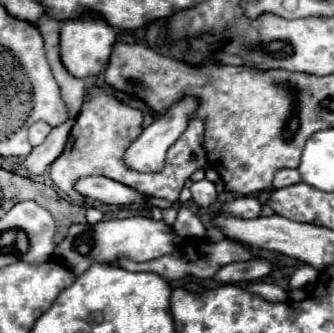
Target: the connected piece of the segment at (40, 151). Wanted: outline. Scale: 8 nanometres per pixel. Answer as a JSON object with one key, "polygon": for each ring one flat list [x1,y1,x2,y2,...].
{"polygon":[[67,120,67,122,59,124,57,128,51,130,51,134,47,136,47,140,41,146,35,146,31,150,31,154,25,156,25,170,31,176,43,176,45,170,49,168,49,164,55,162,55,158,65,148,65,140,69,138,71,126,73,126,73,120]]}

